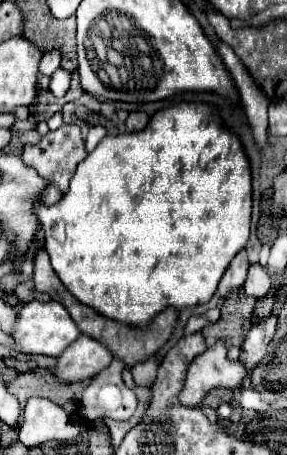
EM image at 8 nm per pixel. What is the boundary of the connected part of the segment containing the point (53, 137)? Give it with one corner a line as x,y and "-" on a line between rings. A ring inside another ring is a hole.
62,125
56,131
48,131
38,145
28,145
22,151
24,163
54,181
62,191
68,189
76,165
84,161
86,155
78,125

